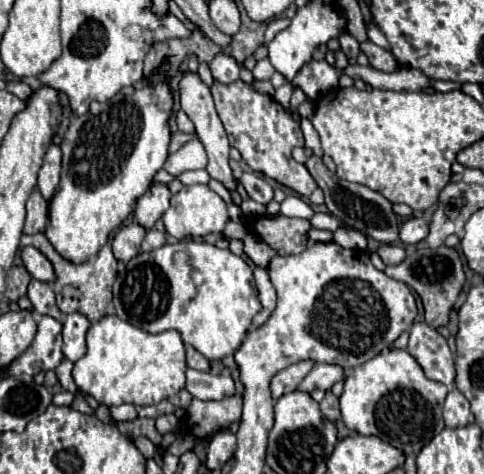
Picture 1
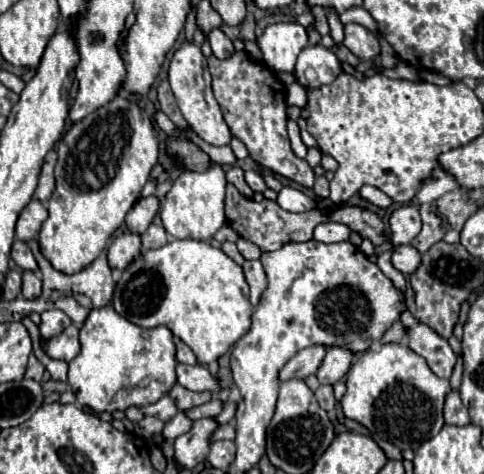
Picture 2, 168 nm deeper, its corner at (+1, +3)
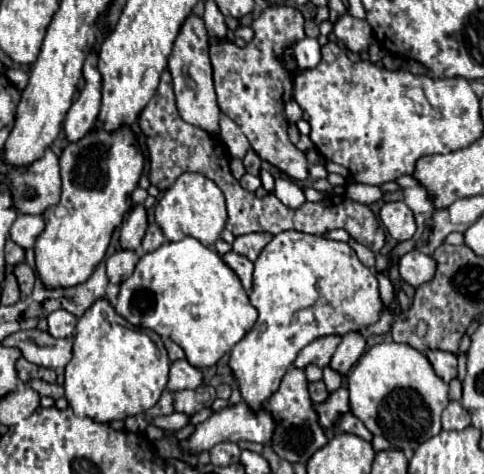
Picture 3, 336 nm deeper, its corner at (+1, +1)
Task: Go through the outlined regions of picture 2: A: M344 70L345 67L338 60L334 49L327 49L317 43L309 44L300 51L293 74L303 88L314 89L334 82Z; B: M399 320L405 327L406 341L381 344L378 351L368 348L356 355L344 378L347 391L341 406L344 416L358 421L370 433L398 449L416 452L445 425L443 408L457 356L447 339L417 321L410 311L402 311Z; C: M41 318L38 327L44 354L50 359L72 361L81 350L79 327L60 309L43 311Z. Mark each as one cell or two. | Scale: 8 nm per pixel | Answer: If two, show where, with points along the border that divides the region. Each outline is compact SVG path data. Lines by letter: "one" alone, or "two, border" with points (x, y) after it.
A: one
B: two, border (406, 341), (435, 374), (448, 380)
C: two, border (72, 323), (57, 334), (41, 339)

